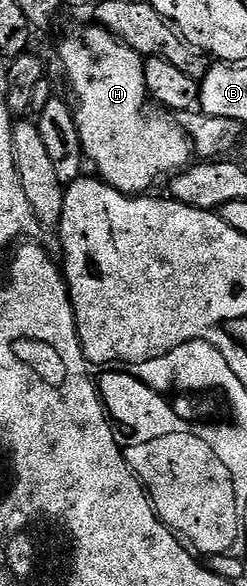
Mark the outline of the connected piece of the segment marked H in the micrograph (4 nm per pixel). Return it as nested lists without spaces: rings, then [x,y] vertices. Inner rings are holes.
[[[98,23],[71,29],[59,45],[59,61],[67,72],[67,81],[75,92],[73,110],[76,129],[83,144],[83,155],[95,164],[94,172],[117,191],[128,195],[143,195],[154,181],[170,178],[193,161],[193,142],[170,112],[160,111],[149,100],[145,83],[145,58],[129,48]]]

